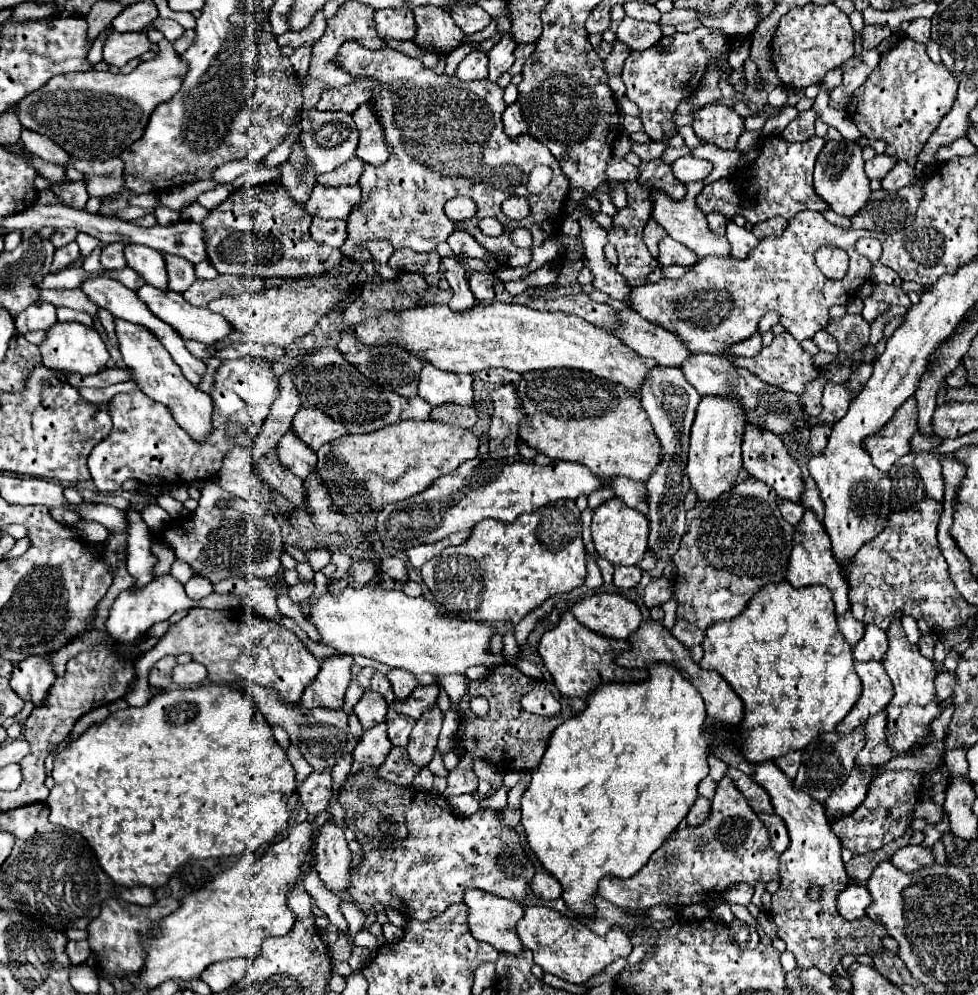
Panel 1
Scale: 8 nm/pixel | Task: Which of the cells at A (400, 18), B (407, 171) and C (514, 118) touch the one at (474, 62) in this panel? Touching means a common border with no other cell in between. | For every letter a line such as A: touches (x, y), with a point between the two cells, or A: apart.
A: apart
B: touches (469, 81)
C: apart

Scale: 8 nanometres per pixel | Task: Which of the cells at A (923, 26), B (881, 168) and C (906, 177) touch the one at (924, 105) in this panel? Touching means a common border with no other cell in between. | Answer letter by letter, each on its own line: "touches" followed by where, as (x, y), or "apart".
A: touches (914, 40)
B: touches (891, 156)
C: touches (906, 162)

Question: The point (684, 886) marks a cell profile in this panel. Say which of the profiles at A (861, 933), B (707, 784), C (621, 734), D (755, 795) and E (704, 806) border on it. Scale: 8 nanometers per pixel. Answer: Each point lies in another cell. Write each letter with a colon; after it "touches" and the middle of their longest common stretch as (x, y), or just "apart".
A: touches (778, 867)
B: touches (715, 791)
C: touches (638, 871)
D: touches (741, 793)
E: touches (706, 819)

